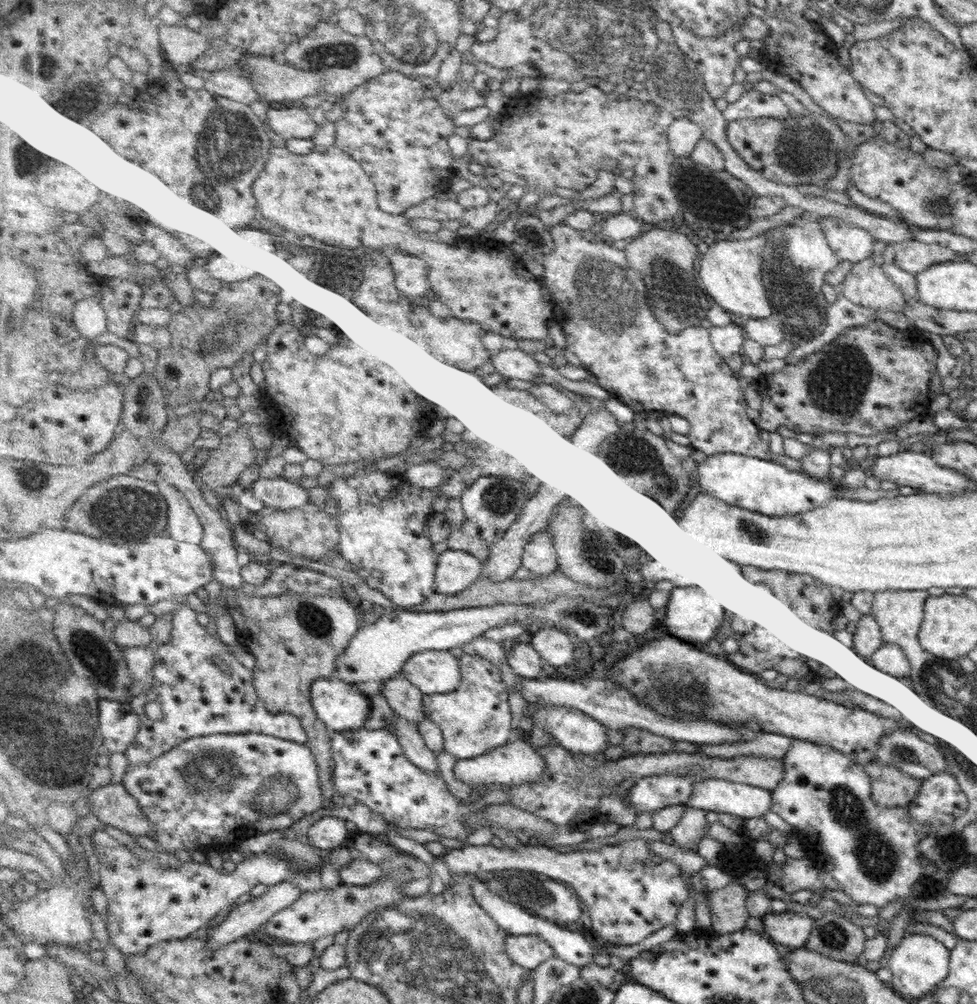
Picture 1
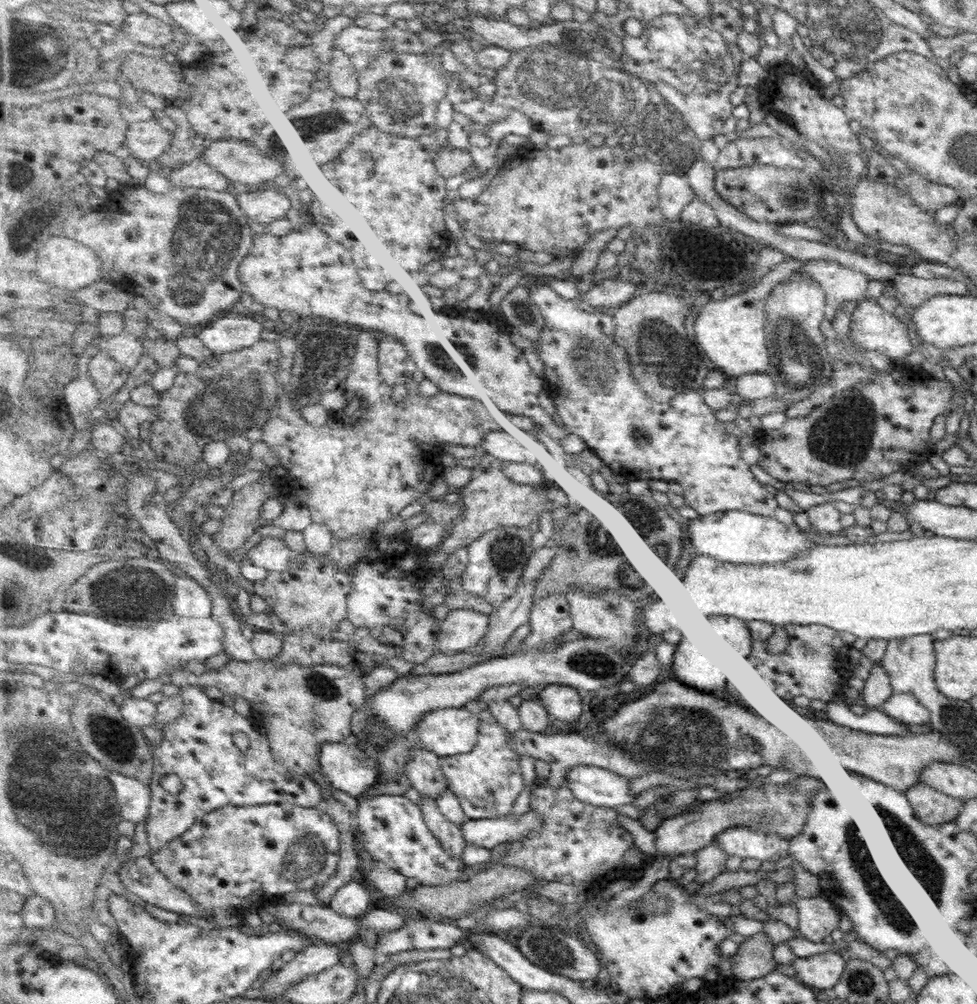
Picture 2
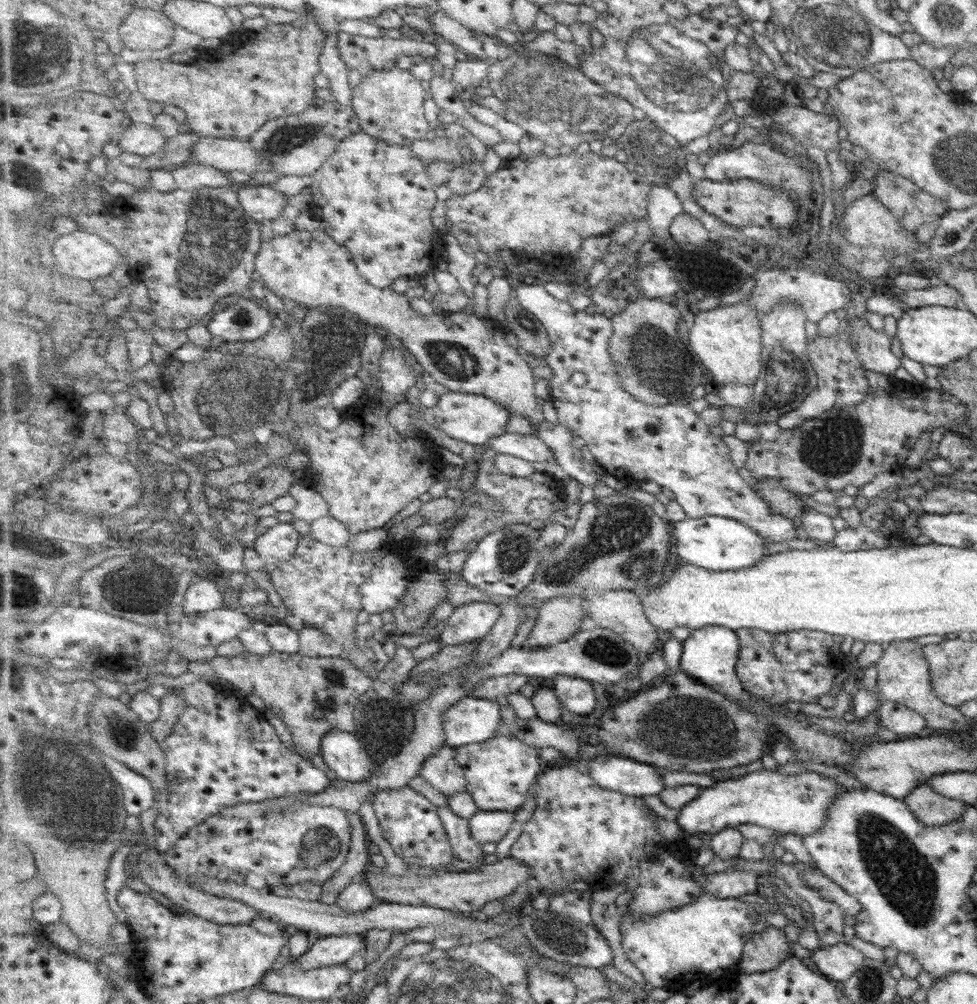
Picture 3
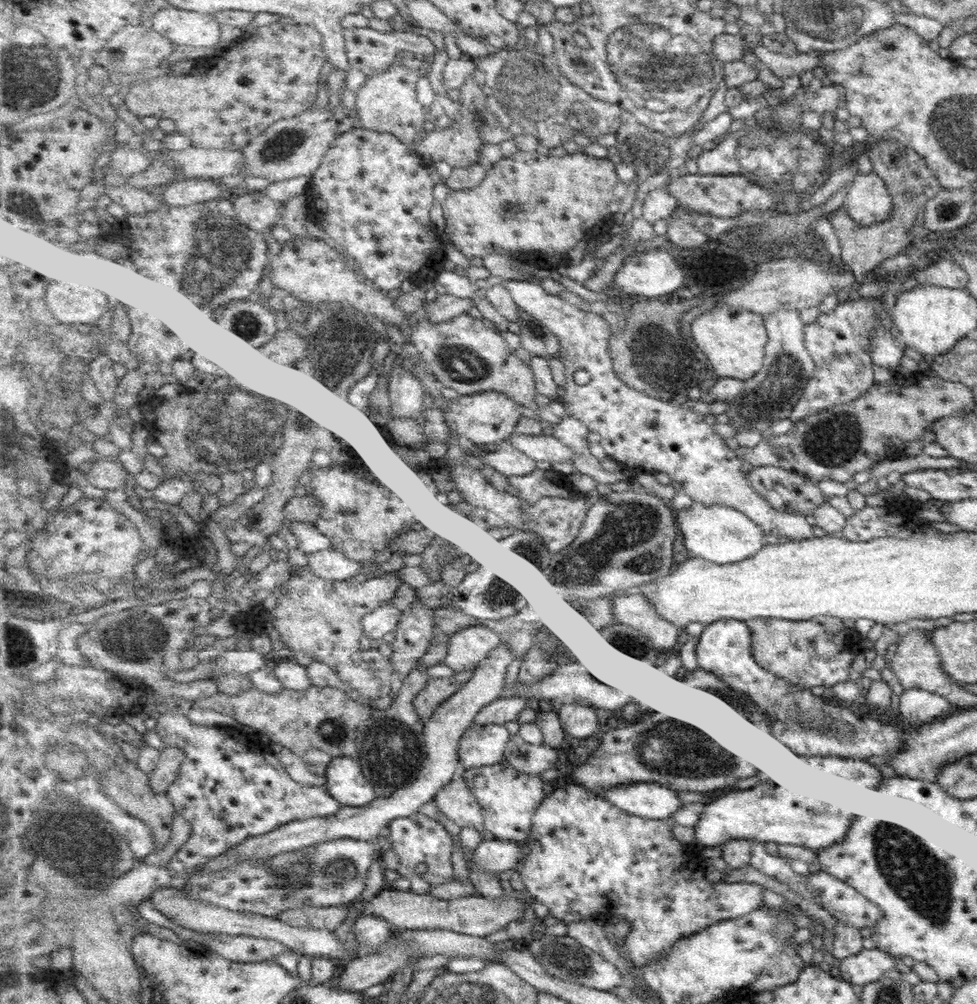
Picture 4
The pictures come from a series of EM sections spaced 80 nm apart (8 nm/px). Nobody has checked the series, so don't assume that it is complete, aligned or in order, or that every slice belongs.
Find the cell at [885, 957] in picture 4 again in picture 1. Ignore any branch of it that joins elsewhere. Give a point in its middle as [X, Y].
[792, 929]

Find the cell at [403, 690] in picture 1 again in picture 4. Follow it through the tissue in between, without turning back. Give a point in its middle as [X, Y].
[458, 802]

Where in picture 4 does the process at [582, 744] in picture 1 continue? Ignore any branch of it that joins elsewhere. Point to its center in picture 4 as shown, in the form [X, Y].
[654, 801]

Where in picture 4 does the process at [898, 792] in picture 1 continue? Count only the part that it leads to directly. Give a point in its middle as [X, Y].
[960, 780]

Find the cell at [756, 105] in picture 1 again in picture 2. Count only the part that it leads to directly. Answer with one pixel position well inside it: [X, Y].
[741, 153]

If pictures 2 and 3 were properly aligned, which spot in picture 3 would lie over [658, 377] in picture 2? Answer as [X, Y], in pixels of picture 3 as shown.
[653, 381]

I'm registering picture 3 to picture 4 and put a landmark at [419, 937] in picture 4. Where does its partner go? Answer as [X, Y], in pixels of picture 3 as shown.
[400, 912]

